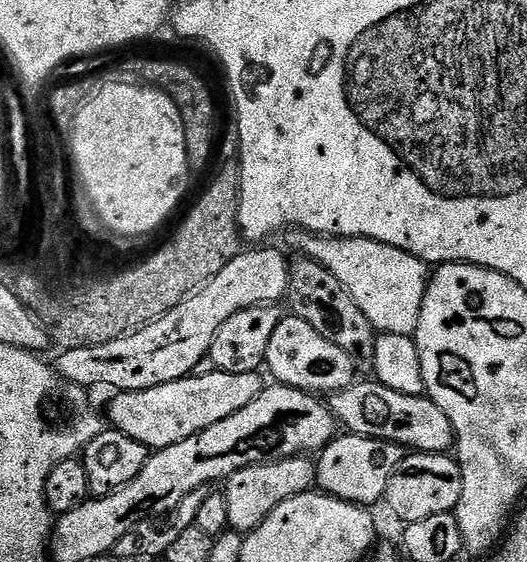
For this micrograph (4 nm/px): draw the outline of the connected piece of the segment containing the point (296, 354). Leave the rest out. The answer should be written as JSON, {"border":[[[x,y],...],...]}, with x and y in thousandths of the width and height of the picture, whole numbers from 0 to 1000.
{"border":[[[558,562],[531,564],[518,600],[510,605],[503,658],[522,671],[516,674],[528,685],[581,694],[600,705],[626,705],[677,678],[677,648],[662,626],[655,626],[655,619],[639,619],[632,605],[617,605],[617,598],[609,598],[594,577]]]}

